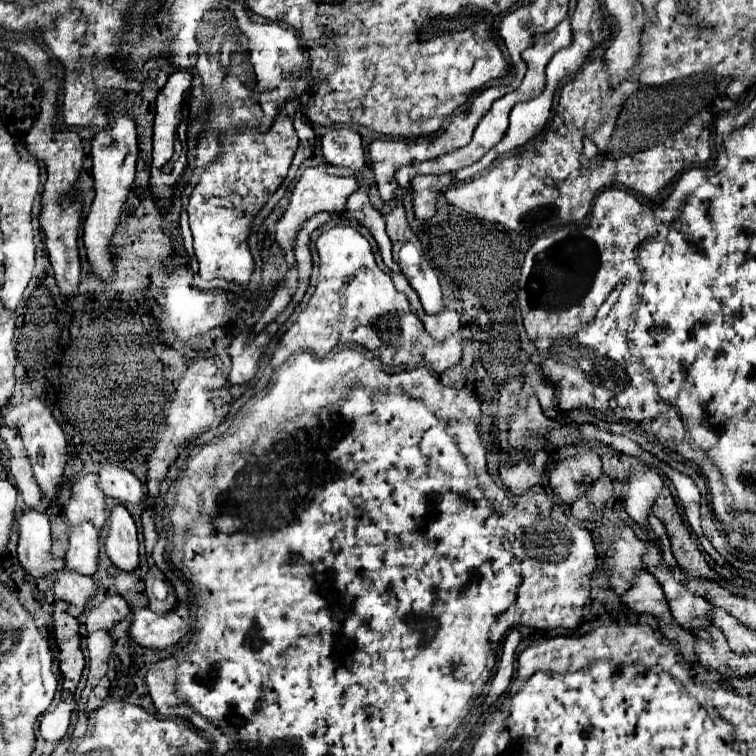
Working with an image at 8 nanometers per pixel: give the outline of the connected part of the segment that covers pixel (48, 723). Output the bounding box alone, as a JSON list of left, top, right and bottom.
[40,713,70,741]

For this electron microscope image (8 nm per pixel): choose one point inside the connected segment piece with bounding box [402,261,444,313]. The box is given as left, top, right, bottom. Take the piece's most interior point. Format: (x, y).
(422, 278)

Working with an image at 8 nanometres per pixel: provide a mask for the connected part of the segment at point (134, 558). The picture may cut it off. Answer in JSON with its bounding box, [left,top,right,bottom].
[106,505,138,571]

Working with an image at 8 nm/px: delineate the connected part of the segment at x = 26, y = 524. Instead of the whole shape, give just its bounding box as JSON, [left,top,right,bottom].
[18,509,64,577]

